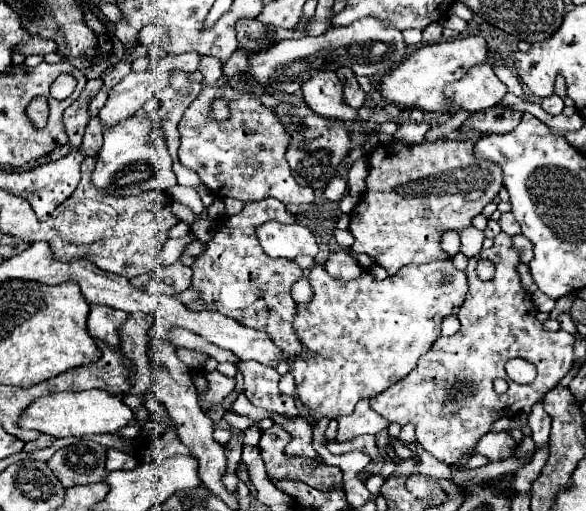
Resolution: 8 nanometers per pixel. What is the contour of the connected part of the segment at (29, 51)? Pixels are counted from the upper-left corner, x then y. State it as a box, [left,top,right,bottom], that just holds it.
[16,37,56,55]

